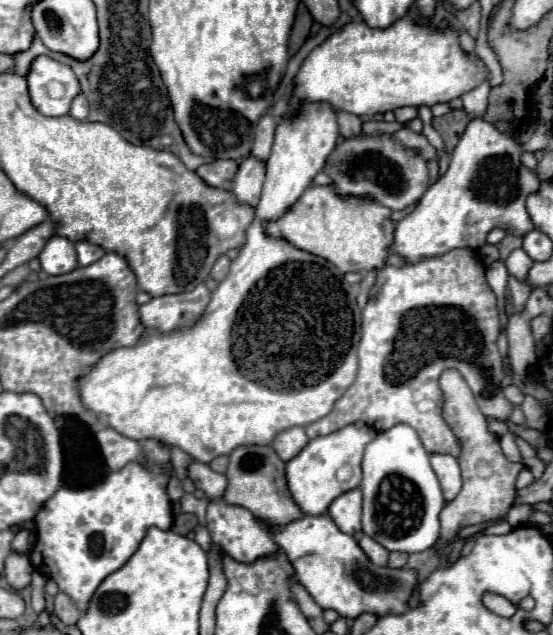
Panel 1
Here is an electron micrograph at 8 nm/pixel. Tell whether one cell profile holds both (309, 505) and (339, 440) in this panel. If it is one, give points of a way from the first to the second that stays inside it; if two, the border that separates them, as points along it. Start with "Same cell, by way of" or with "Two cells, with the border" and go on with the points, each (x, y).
Same cell, by way of (344, 449)

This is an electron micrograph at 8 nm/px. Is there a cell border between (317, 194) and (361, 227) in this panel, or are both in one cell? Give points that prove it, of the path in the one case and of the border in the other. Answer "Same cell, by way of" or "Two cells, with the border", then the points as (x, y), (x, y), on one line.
Same cell, by way of (330, 198)

